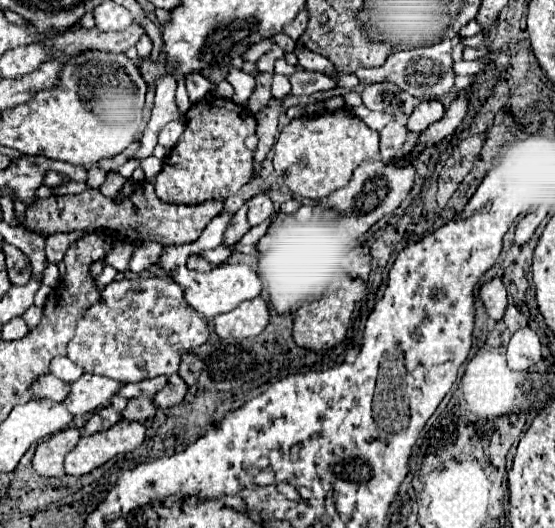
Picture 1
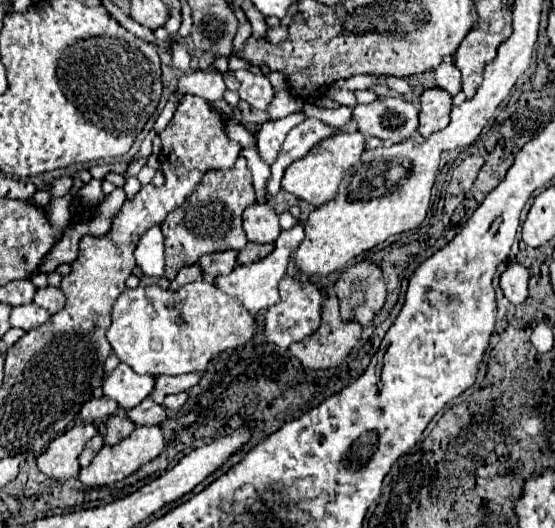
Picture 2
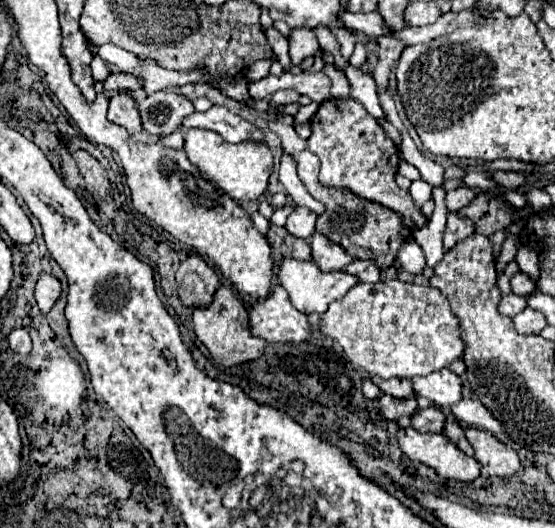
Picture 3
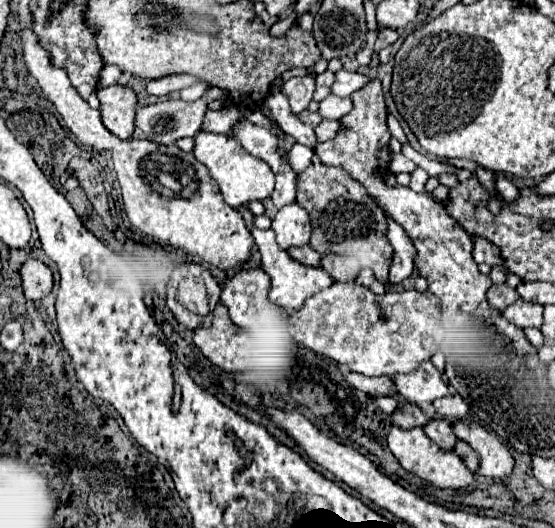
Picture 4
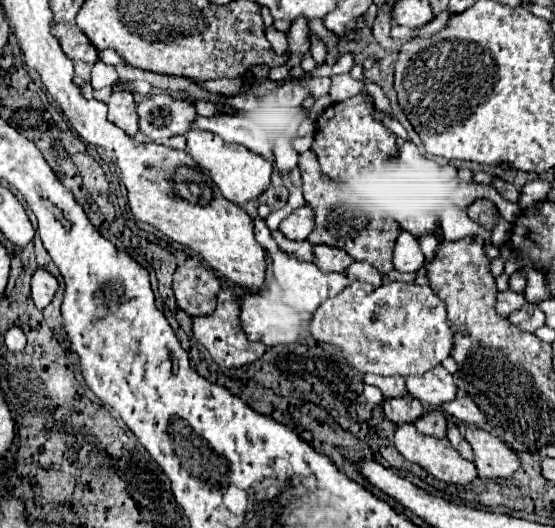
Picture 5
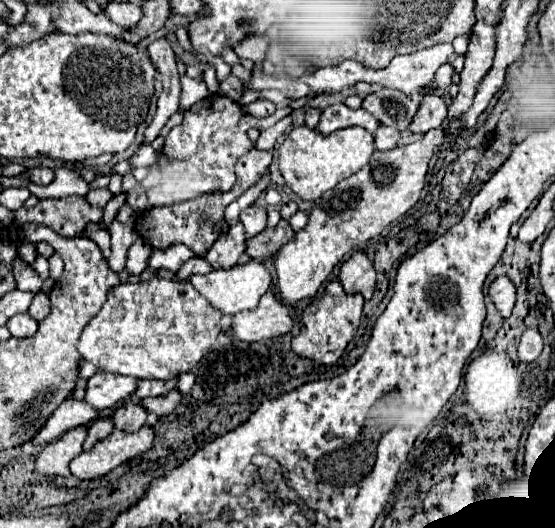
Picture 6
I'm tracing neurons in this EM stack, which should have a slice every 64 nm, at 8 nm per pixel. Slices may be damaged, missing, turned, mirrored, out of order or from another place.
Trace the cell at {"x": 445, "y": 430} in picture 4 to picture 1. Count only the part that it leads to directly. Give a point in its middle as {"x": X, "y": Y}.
{"x": 141, "y": 409}

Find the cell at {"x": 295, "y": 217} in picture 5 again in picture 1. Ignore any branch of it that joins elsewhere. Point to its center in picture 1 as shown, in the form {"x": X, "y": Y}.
{"x": 260, "y": 207}

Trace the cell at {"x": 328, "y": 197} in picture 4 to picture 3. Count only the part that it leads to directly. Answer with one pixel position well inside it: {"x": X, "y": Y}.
{"x": 367, "y": 231}

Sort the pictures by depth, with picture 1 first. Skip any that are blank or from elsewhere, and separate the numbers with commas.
1, 6, 3, 5, 2, 4

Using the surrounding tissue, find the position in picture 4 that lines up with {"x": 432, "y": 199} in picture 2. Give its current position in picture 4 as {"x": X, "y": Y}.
{"x": 122, "y": 199}

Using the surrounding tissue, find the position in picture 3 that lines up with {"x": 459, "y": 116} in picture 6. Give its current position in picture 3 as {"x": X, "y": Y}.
{"x": 95, "y": 116}

